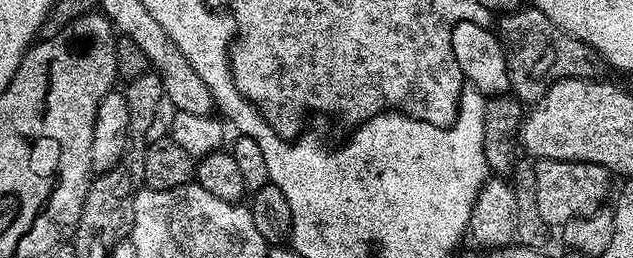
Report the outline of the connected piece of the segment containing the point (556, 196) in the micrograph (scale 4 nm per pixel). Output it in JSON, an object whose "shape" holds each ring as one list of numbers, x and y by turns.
{"shape":[[541,159,535,163,537,185,537,213,552,228,562,228,564,223,576,219,578,215,591,215,604,206,603,198,611,191,613,176,601,165]]}

